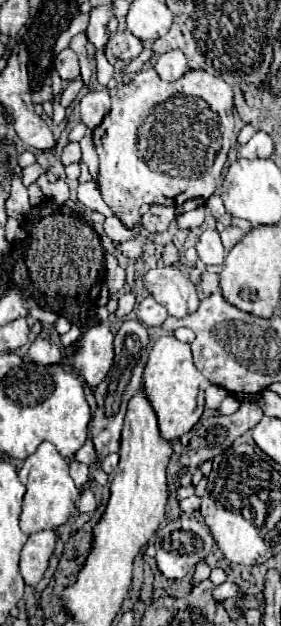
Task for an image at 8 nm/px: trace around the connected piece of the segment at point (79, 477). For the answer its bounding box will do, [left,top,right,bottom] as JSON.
[70,461,88,489]

